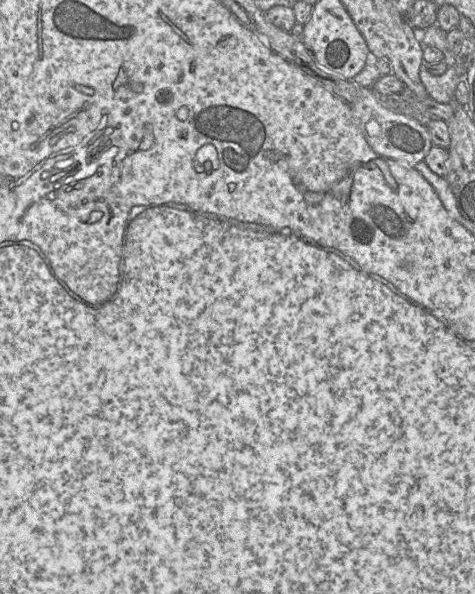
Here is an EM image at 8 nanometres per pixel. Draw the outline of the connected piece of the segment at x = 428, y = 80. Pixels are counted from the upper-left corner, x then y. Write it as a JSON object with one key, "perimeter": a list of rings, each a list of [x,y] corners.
{"perimeter":[[[422,64],[419,76],[429,96],[435,101],[440,103],[455,101],[455,90],[459,82],[459,75],[454,66],[448,67],[442,75],[432,75],[427,67]]]}

